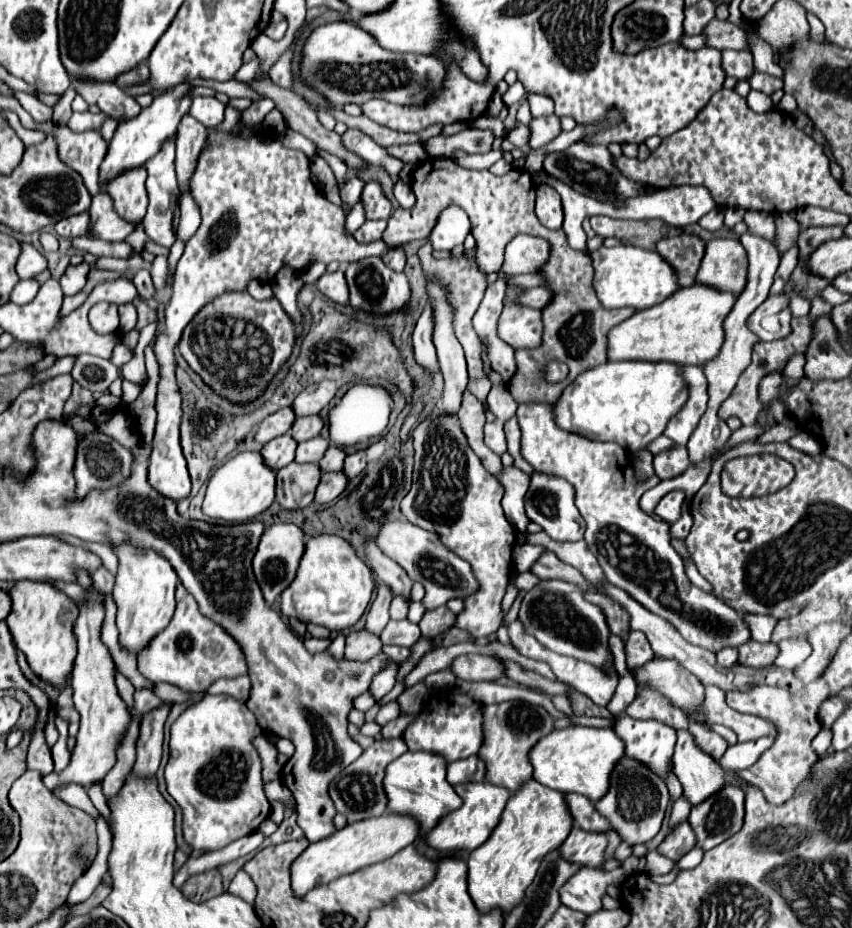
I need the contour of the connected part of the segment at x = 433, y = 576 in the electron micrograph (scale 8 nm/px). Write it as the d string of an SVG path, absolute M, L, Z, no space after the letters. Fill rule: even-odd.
M392 521L380 529L376 545L382 549L384 555L394 559L408 573L412 581L424 585L426 595L422 603L426 605L426 609L436 609L440 605L446 605L450 599L470 597L480 589L480 583L476 581L476 575L468 565L468 561L446 549L440 537L436 537L436 533L424 531L406 521Z

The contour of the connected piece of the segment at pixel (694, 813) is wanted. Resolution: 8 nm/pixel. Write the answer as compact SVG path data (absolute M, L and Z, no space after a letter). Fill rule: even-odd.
M726 785L712 797L694 805L688 817L698 839L698 847L702 847L704 851L736 833L742 825L742 819L744 793L734 785Z

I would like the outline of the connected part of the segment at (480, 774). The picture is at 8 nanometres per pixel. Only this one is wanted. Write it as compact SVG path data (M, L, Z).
M472 755L472 757L468 757L468 759L454 761L454 763L448 763L446 781L448 781L450 785L484 781L484 763L482 763L476 755Z

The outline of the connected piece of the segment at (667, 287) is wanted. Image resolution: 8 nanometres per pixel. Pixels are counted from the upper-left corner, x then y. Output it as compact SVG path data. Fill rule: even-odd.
M600 247L590 253L594 263L594 289L598 295L598 301L606 309L620 309L620 307L632 307L632 309L648 309L656 303L664 301L668 295L672 295L676 285L676 275L672 267L656 253L640 247Z

